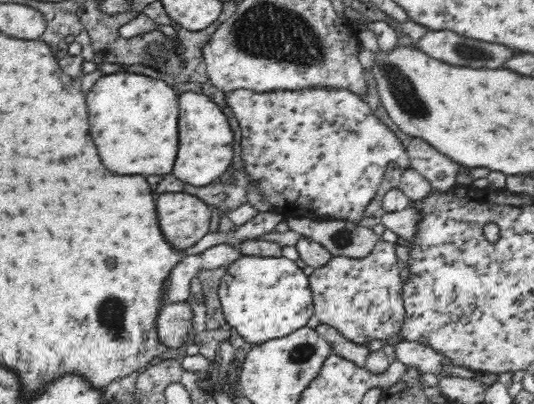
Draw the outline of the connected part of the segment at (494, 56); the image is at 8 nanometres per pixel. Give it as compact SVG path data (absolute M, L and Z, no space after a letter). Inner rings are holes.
M426 30L426 33L417 39L414 48L430 59L446 63L455 67L486 67L498 69L504 59L510 57L510 51L504 47L486 45L482 41L470 41L460 37L452 31Z

